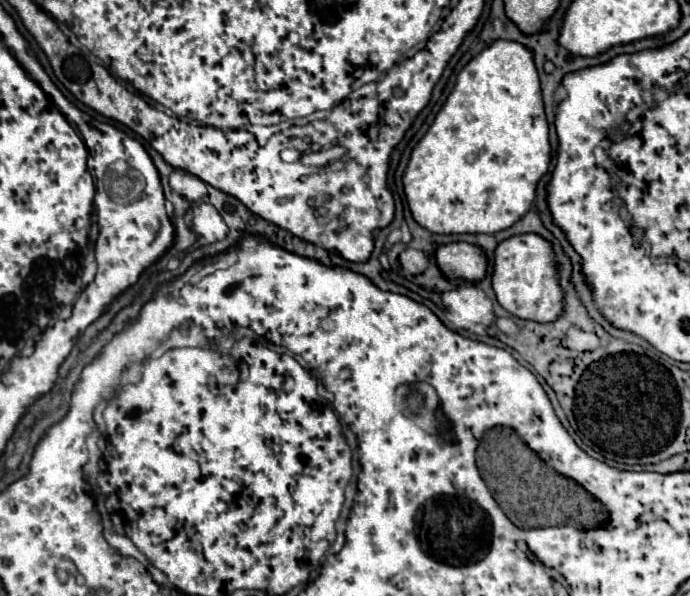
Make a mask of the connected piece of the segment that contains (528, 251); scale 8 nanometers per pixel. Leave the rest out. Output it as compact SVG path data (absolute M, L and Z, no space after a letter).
M538 234L512 236L502 242L496 248L494 290L500 306L518 318L536 322L556 320L562 312L562 290L554 270L552 246Z

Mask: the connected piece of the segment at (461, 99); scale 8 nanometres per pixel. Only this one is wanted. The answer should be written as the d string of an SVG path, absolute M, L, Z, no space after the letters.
M494 40L490 46L486 46L478 56L474 56L456 76L456 92L452 92L448 96L448 100L444 102L444 106L440 108L440 112L436 114L434 122L430 124L428 132L424 134L424 138L414 146L412 154L410 154L410 162L404 170L402 182L404 182L404 194L408 200L408 208L414 216L414 220L436 234L494 234L500 230L510 228L514 222L518 222L530 208L530 204L534 202L534 192L536 192L536 182L548 172L548 164L550 164L550 142L548 142L548 122L544 116L544 104L542 104L542 92L540 92L540 80L536 74L536 66L534 66L534 52L528 50L524 44L520 42L512 42L512 40Z

